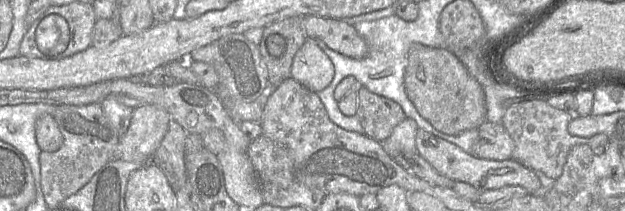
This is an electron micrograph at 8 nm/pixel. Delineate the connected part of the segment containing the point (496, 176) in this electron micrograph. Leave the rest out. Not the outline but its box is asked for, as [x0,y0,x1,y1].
[415,128,542,194]

